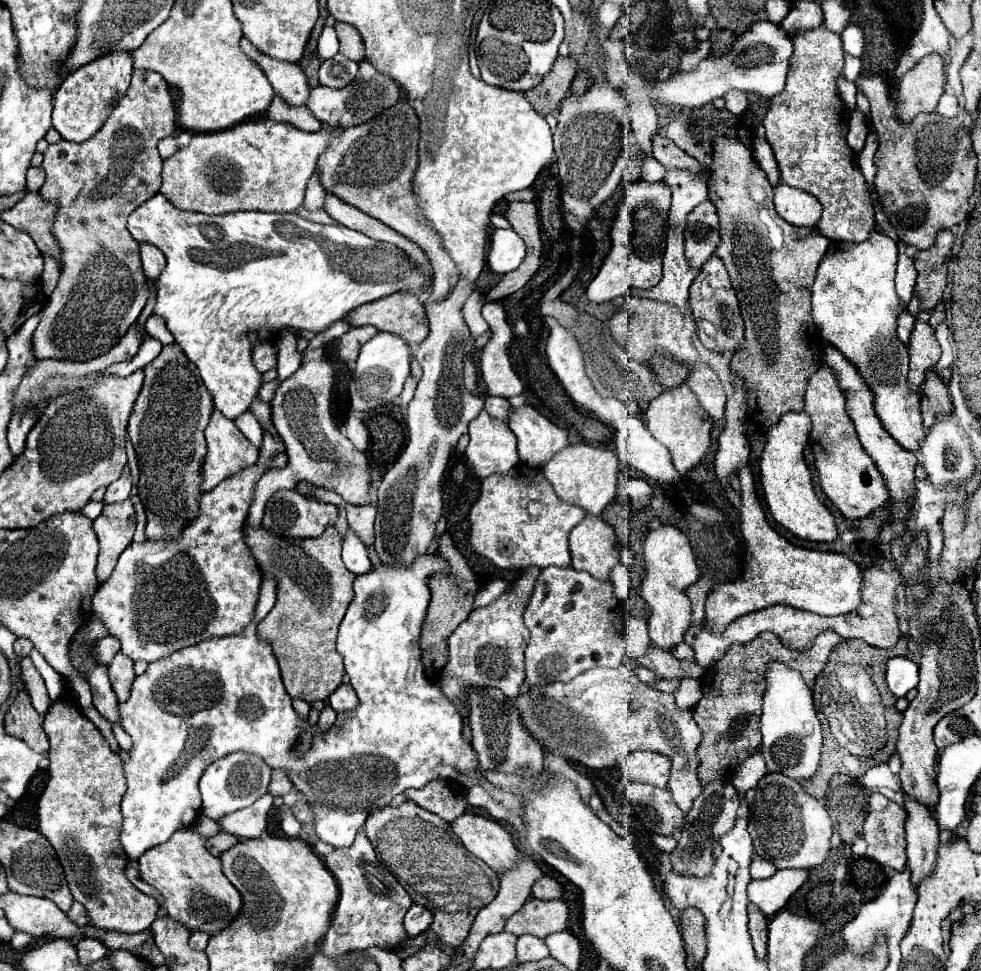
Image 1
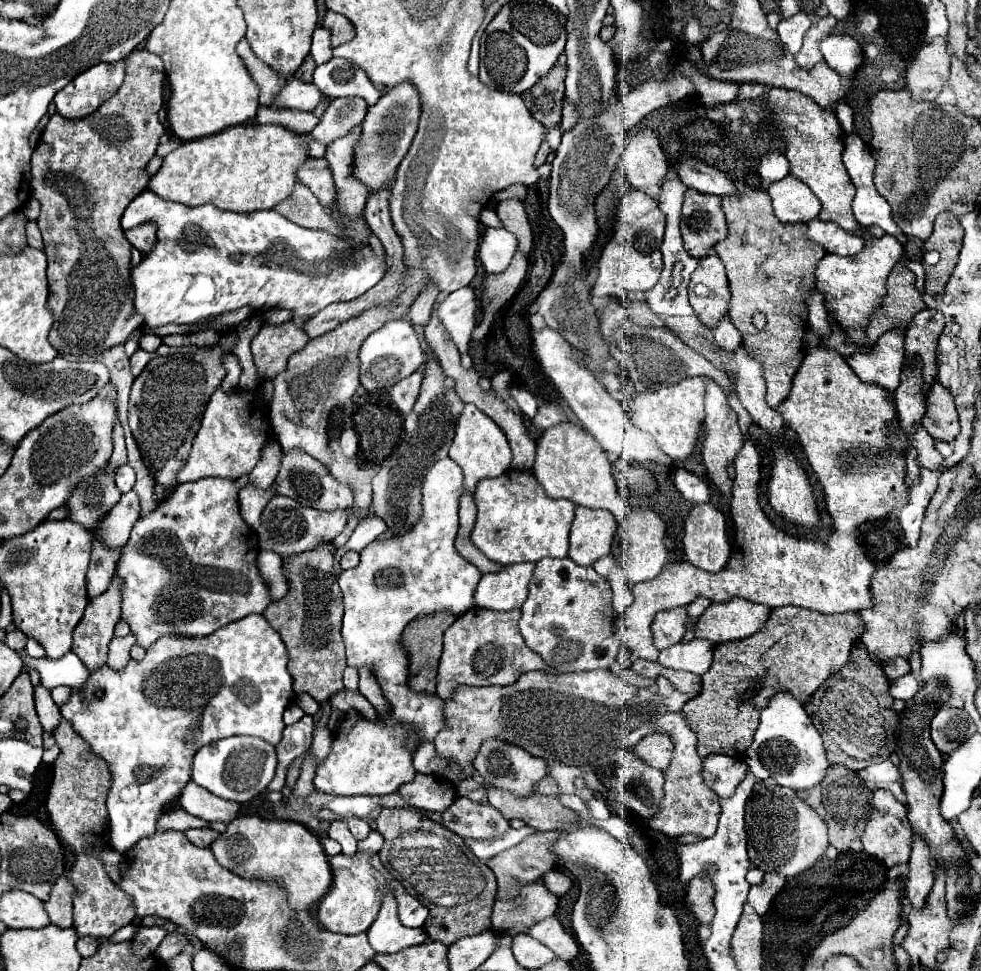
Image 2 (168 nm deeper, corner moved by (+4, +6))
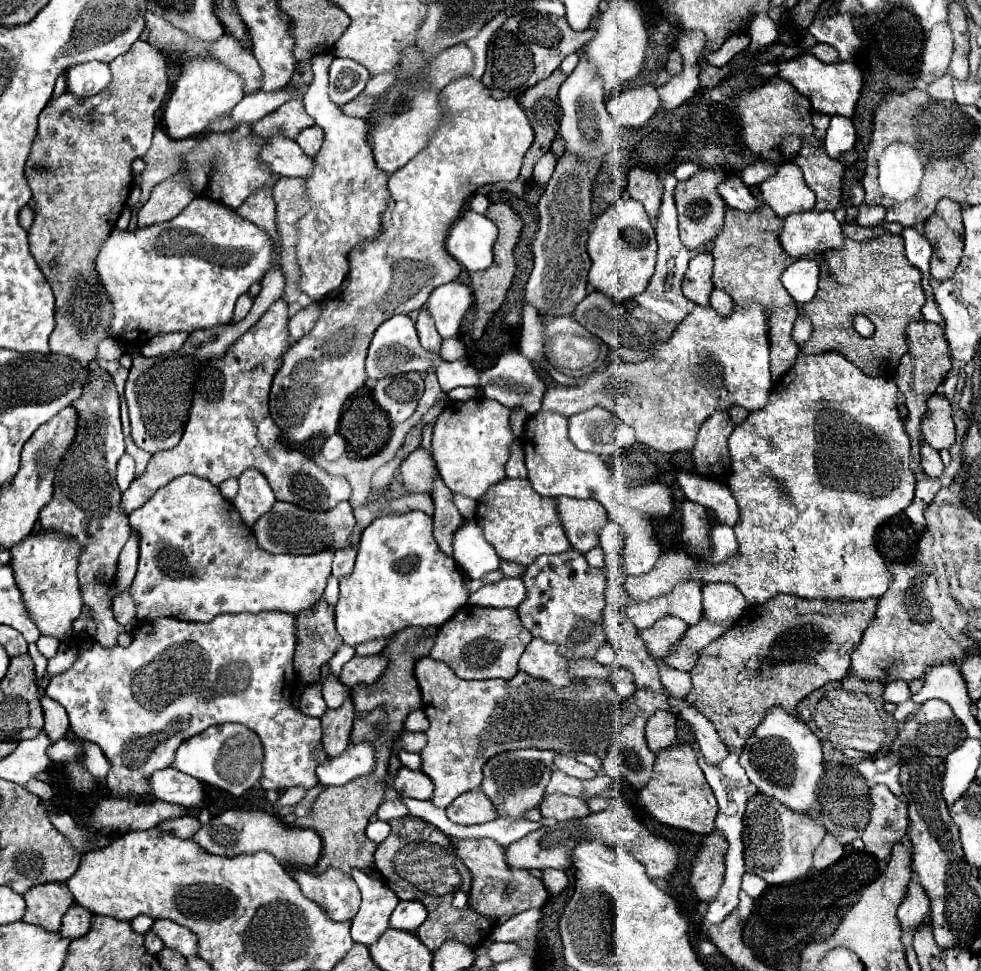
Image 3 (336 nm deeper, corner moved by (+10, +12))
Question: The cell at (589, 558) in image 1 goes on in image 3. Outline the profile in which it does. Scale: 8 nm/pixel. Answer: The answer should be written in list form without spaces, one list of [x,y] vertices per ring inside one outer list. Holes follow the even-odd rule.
[[[558,498],[558,514],[564,532],[574,550],[586,554],[598,546],[600,528],[604,528],[608,514],[596,500],[578,498]]]

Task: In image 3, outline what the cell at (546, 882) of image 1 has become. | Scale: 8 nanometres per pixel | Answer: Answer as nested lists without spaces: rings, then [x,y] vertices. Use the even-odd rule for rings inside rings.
[[[544,870],[542,882],[550,894],[560,894],[568,886],[568,876],[562,870]]]

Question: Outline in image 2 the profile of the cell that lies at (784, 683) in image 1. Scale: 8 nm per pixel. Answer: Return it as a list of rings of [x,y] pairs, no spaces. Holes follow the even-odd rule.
[[[790,692],[774,694],[768,706],[760,712],[754,742],[746,750],[746,764],[756,778],[774,778],[780,786],[788,786],[792,790],[808,790],[826,776],[826,768],[830,764],[826,760],[820,732],[814,728],[804,706]]]

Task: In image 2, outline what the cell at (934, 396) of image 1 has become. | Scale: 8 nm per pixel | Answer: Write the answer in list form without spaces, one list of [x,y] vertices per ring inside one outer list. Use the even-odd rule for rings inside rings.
[[[934,382],[930,394],[926,394],[926,414],[922,418],[922,426],[932,438],[946,442],[952,442],[960,432],[954,398],[940,382]]]

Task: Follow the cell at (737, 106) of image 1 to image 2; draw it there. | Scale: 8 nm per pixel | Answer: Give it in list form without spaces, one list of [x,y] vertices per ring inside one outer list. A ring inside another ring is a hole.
[[[742,84],[738,90],[736,100],[748,100],[748,98],[758,98],[764,92],[764,86],[760,84]]]

